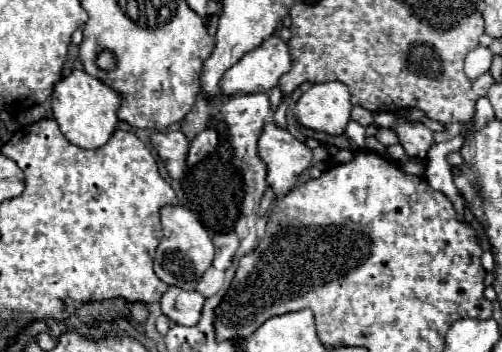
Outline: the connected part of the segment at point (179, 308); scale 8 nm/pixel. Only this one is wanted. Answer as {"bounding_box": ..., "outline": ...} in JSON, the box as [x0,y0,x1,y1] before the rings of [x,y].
{"bounding_box":[161,288,205,326],"outline":[[[169,288],[161,298],[163,314],[181,326],[195,326],[201,320],[205,298],[199,292]]]}

